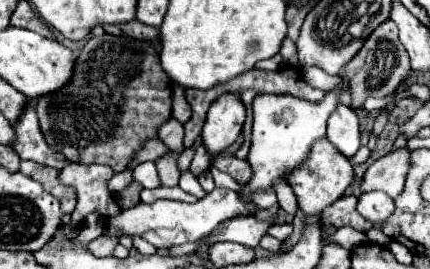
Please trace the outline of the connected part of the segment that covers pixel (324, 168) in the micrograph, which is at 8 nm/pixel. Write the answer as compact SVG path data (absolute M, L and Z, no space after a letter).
M326 139L314 143L310 159L302 167L298 167L298 171L294 171L294 175L290 175L290 187L294 189L298 207L308 217L320 215L330 203L340 199L352 181L354 181L354 171L352 171L350 161Z

